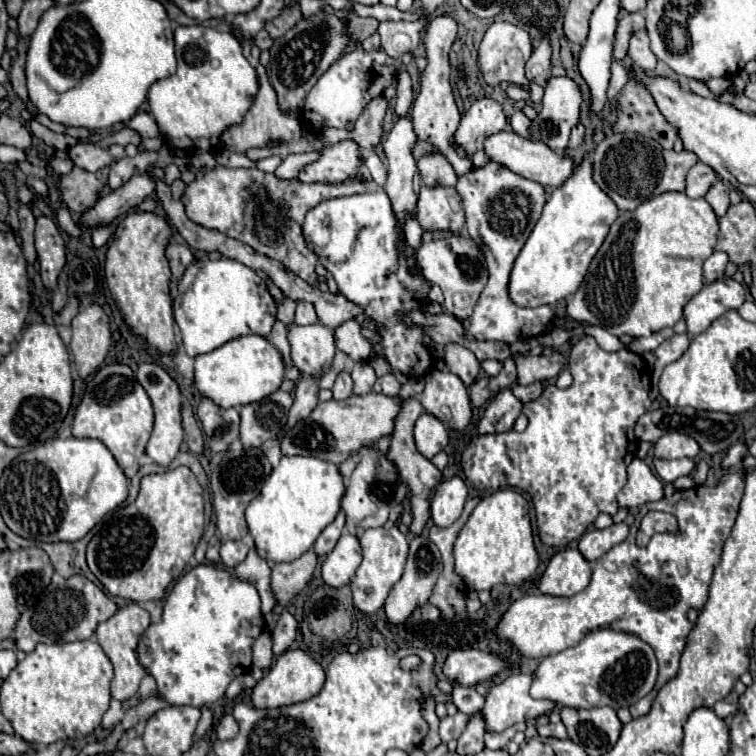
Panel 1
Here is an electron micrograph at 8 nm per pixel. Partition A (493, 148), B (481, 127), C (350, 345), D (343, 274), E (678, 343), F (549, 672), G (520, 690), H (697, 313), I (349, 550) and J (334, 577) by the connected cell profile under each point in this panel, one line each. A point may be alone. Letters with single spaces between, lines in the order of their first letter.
A
B
C
D
E
F
G
H
I J

